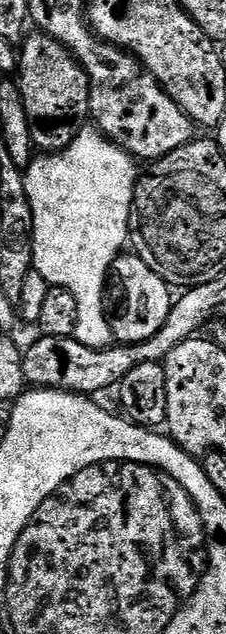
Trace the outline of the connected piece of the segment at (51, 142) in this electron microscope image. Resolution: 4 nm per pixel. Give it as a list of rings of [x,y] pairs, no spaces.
[[[39,30],[33,33],[33,36],[32,33],[25,35],[18,48],[18,83],[30,120],[32,147],[44,154],[61,152],[86,127],[85,121],[80,119],[90,112],[90,82],[84,67],[62,42]]]

